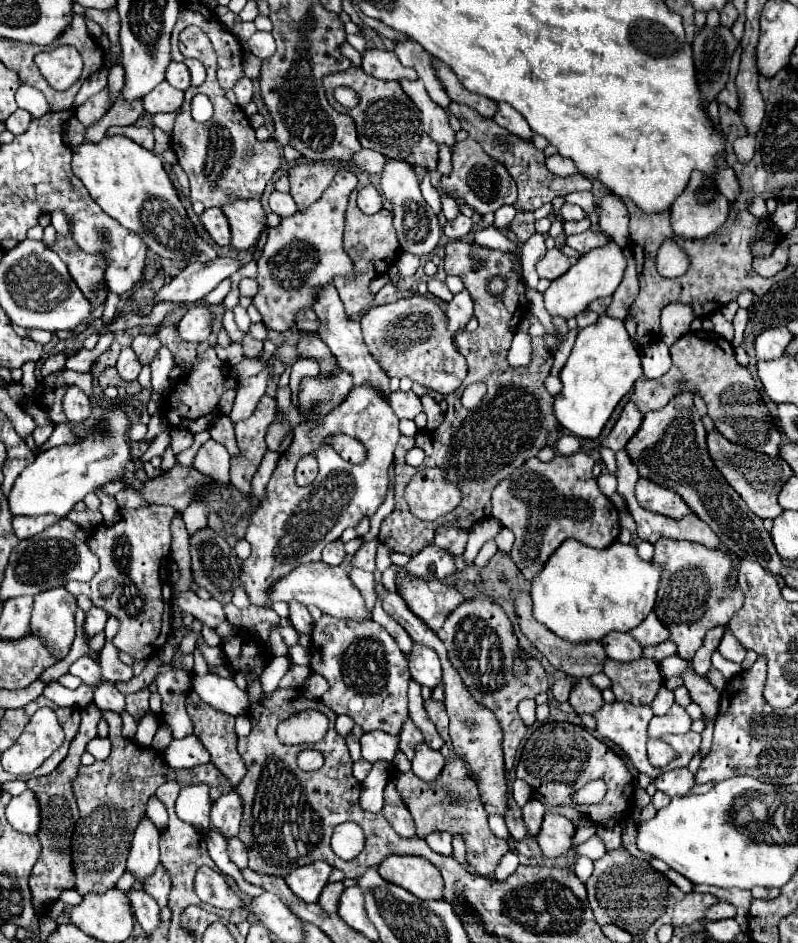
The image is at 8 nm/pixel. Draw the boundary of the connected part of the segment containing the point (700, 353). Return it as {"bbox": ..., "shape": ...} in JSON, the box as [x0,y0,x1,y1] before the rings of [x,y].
{"bbox":[631,330,781,456],"shape":[[[705,330],[687,332],[671,346],[671,358],[673,366],[665,376],[657,380],[647,380],[641,376],[633,386],[631,400],[639,406],[639,410],[643,410],[643,414],[661,410],[679,390],[691,390],[693,394],[703,396],[713,424],[727,440],[751,446],[753,450],[765,452],[769,456],[779,454],[781,430],[769,414],[753,374],[735,360],[735,350],[729,340]]]}

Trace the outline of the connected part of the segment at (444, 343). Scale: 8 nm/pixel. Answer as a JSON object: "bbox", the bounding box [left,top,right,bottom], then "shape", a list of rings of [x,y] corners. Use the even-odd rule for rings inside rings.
{"bbox":[361,296,467,394],"shape":[[[413,296],[369,308],[361,318],[361,328],[363,342],[387,376],[407,376],[439,394],[455,392],[467,376],[467,362],[455,350],[451,342],[453,334],[447,330],[447,318],[443,318],[443,310],[433,298]]]}

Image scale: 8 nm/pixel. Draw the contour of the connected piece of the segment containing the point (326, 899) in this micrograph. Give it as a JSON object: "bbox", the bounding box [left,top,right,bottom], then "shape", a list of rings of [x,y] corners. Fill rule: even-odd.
{"bbox":[319,882,345,914],"shape":[[[331,882],[323,888],[323,894],[319,898],[319,904],[323,906],[323,910],[327,910],[329,914],[337,912],[337,904],[339,904],[339,898],[341,898],[341,892],[345,890],[345,886],[341,882]]]}

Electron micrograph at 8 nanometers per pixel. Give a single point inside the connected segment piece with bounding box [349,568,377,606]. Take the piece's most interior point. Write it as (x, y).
(365, 581)

